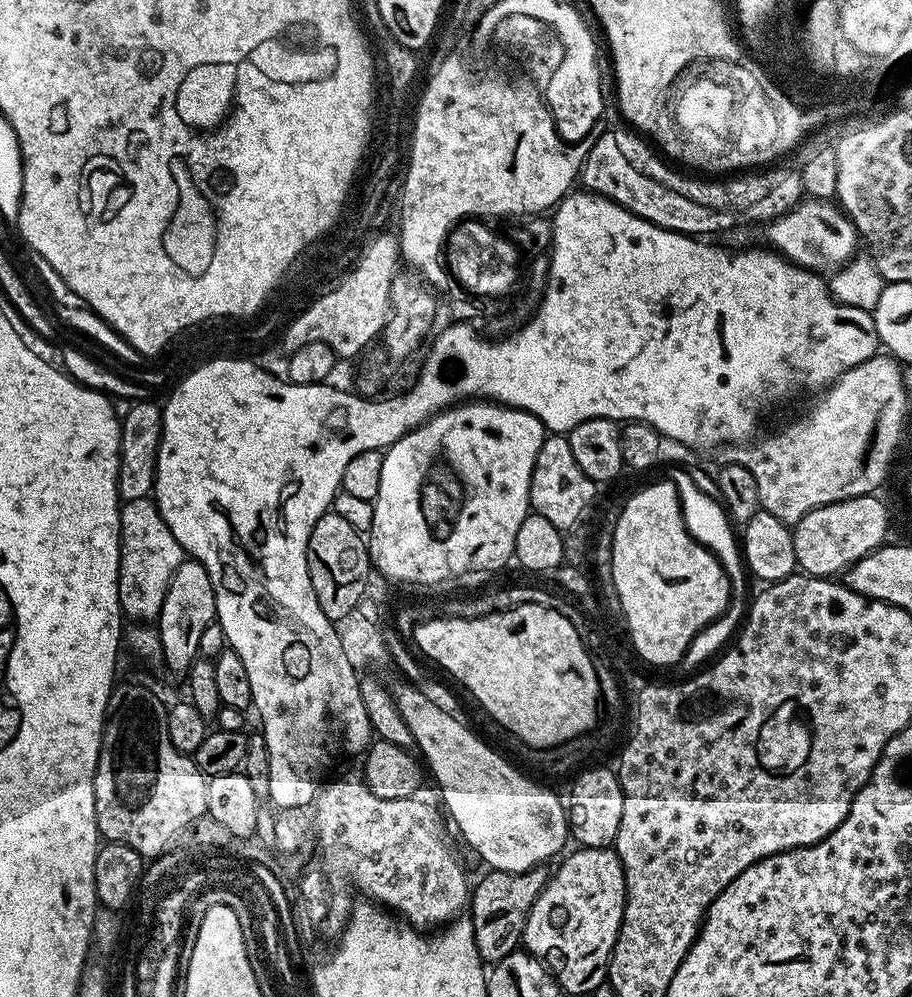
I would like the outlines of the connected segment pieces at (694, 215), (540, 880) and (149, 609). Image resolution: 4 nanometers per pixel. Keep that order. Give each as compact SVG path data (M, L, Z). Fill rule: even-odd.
M610 130L593 139L592 149L584 160L582 169L582 184L584 180L583 187L587 191L610 198L626 210L658 226L675 232L687 232L688 235L697 238L705 234L716 234L716 224L729 224L732 227L732 216L716 216L716 212L704 212L704 208L696 208L696 204L688 204L688 200L680 200L680 196L672 196L672 192L664 192L660 184L652 184L652 180L644 180L644 176L640 176L640 172L636 172L618 150L615 136L616 132Z
M537 866L529 872L488 870L477 884L475 881L470 892L470 919L474 926L474 942L485 965L496 964L506 958L506 954L521 947L528 912L548 882L550 872L546 869L547 867Z
M132 499L120 510L119 602L121 613L134 622L157 619L174 571L185 559L184 548L166 526L153 499Z

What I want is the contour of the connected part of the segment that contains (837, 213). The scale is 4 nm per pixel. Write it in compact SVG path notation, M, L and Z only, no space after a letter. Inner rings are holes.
M805 198L792 211L767 225L768 240L775 251L794 264L809 270L835 269L857 255L858 233L851 220L832 200Z

